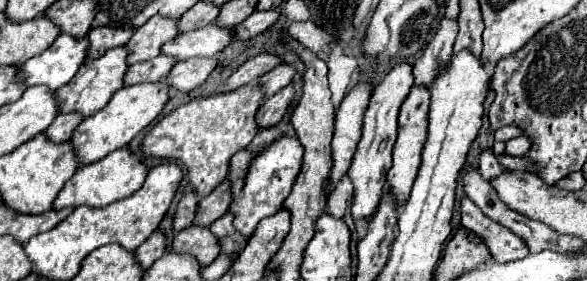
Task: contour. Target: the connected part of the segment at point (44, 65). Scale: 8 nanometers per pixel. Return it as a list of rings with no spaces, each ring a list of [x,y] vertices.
[[[60,34],[48,50],[20,66],[18,78],[24,78],[26,86],[44,84],[58,90],[74,78],[86,58],[88,38],[70,38],[70,34]]]

